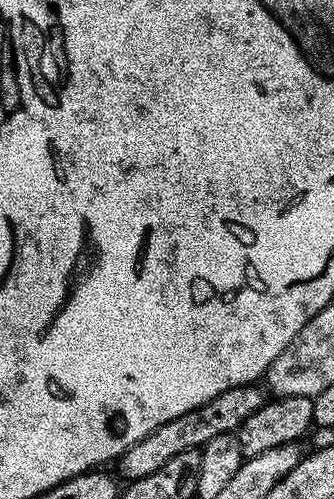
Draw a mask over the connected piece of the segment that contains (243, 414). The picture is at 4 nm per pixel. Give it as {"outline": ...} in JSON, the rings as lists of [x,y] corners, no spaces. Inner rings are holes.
{"outline":[[[247,383],[238,385],[234,389],[226,389],[226,393],[218,393],[206,405],[186,413],[182,417],[174,417],[174,421],[166,421],[154,433],[142,437],[142,441],[134,444],[118,460],[120,466],[119,474],[125,475],[125,480],[131,481],[138,477],[146,477],[156,470],[162,469],[166,461],[171,461],[173,457],[178,457],[178,453],[186,453],[186,449],[203,449],[206,441],[214,441],[214,437],[231,435],[239,432],[240,427],[250,417],[252,413],[258,413],[258,409],[266,401],[266,395],[263,390],[259,391],[259,386]]]}

